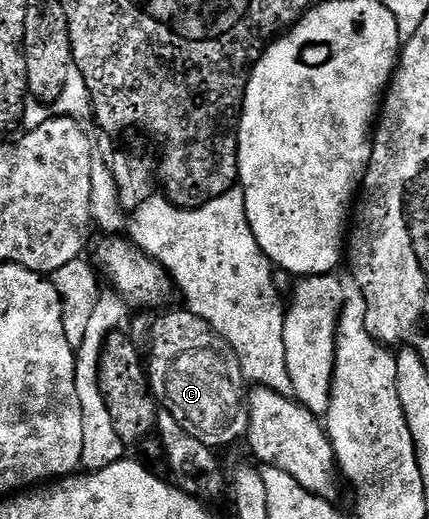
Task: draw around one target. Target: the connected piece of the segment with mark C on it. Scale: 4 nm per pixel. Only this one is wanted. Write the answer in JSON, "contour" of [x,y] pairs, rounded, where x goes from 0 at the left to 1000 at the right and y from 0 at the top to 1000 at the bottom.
{"contour":[[[387,607],[357,620],[345,651],[345,667],[350,665],[350,688],[345,680],[345,724],[350,730],[350,746],[359,751],[359,771],[368,775],[371,782],[385,794],[401,800],[401,807],[410,807],[410,815],[420,815],[420,823],[429,823],[429,830],[438,830],[438,838],[457,838],[457,846],[466,846],[466,854],[490,859],[492,865],[508,869],[515,867],[515,857],[536,857],[543,850],[564,850],[578,830],[578,815],[583,813],[580,802],[569,800],[569,750],[564,757],[564,742],[569,744],[569,728],[564,723],[564,709],[550,692],[550,684],[541,676],[541,669],[531,659],[510,644],[492,634],[485,622],[476,622],[476,615],[464,611],[445,611],[427,607],[427,611],[403,613]]]}

